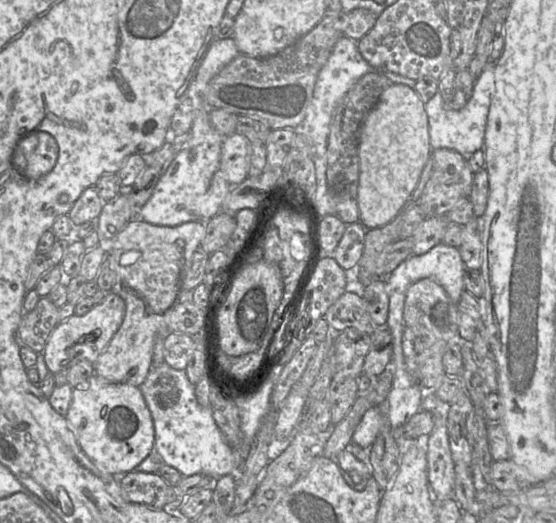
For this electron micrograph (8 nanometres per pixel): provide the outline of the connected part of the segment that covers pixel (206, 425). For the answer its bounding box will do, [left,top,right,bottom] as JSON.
[138,362,241,480]

